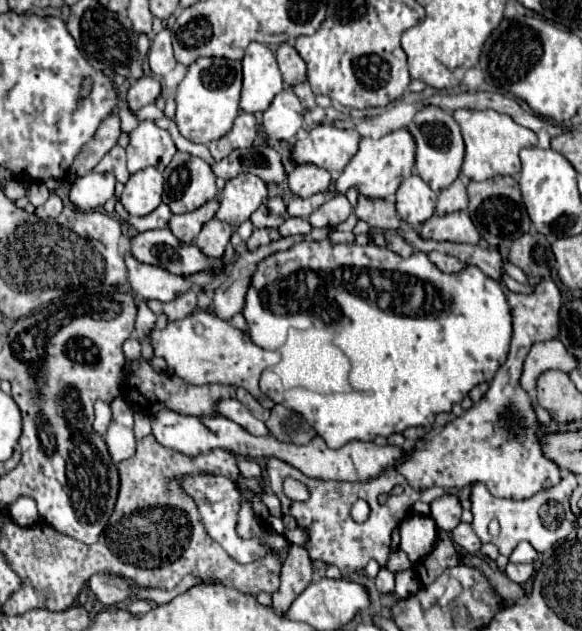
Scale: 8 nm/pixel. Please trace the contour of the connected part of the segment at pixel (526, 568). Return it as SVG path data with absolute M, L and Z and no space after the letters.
M509 563L505 569L505 575L515 581L515 583L525 583L533 573L533 565L517 565L517 563Z

